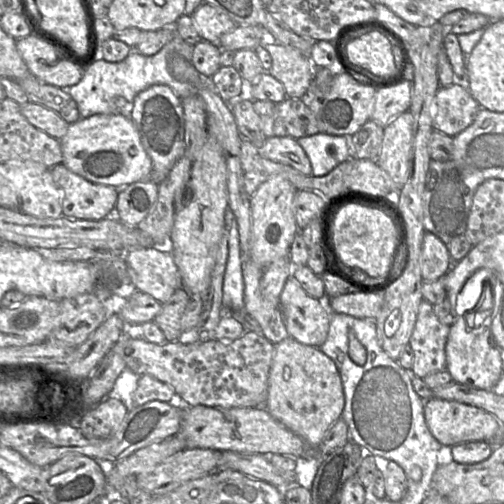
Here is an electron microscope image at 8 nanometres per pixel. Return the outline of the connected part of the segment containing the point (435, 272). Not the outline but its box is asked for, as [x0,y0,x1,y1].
[421,231,455,282]

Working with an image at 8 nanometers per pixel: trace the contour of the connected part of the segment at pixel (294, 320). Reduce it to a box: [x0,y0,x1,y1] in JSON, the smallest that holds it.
[279,276,330,348]

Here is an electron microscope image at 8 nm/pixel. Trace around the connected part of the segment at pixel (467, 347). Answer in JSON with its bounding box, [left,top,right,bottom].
[446,302,503,390]

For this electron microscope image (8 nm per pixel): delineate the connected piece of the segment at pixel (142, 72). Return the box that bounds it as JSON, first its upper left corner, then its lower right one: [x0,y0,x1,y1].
[67,35,196,118]

